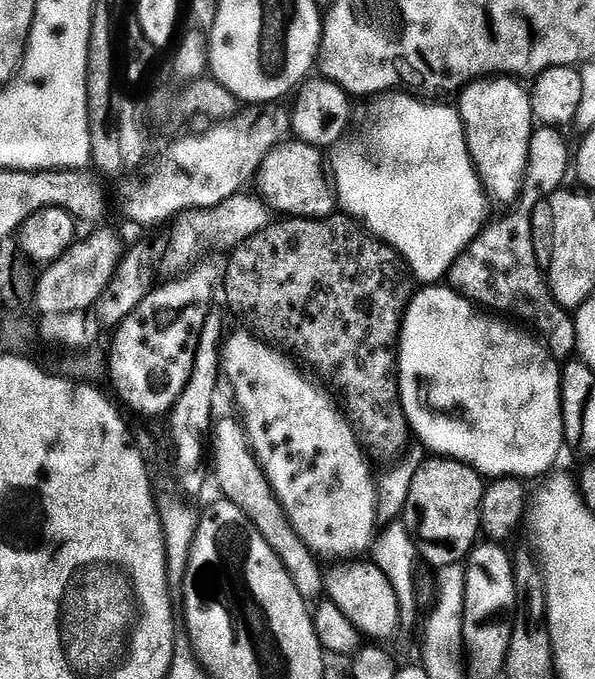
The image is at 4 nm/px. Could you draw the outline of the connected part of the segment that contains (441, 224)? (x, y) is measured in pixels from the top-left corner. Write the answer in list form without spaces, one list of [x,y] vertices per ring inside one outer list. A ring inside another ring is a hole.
[[[408,98],[412,100],[400,100],[393,108],[388,108],[384,112],[384,120],[380,120],[361,140],[353,142],[349,148],[340,146],[335,149],[336,152],[330,156],[330,176],[334,181],[336,190],[336,198],[339,207],[343,209],[347,215],[353,220],[359,220],[373,236],[383,240],[393,248],[401,260],[404,261],[407,271],[412,272],[418,279],[424,280],[420,282],[440,282],[448,275],[448,271],[452,268],[454,261],[459,258],[460,253],[468,247],[468,244],[478,235],[485,227],[488,212],[489,197],[484,190],[484,184],[480,181],[480,175],[476,172],[476,167],[472,165],[470,158],[470,150],[466,146],[466,134],[464,133],[464,123],[460,117],[459,111],[455,107],[447,108],[444,104],[436,104],[440,102],[425,102],[420,98]]]

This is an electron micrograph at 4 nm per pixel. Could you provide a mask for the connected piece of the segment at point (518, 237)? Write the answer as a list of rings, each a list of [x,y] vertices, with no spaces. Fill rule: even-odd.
[[[530,194],[515,197],[511,201],[512,206],[504,214],[487,223],[486,227],[494,232],[494,236],[500,236],[502,246],[510,250],[512,264],[510,264],[510,268],[496,272],[496,278],[492,274],[492,280],[488,286],[492,290],[492,300],[483,300],[479,307],[484,310],[491,310],[496,314],[507,314],[509,317],[517,316],[517,318],[512,318],[517,321],[525,320],[525,322],[520,321],[525,325],[533,324],[533,326],[528,326],[539,333],[553,357],[561,358],[560,356],[564,356],[563,358],[568,358],[573,355],[576,349],[576,321],[570,315],[569,309],[563,308],[553,298],[552,290],[548,287],[546,274],[536,274],[536,271],[542,267],[542,260],[536,257],[536,244],[532,230],[534,200],[527,195]]]

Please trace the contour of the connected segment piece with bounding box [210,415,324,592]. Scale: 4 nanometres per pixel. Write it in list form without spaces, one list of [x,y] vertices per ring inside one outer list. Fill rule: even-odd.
[[[235,415],[232,416],[224,416],[221,420],[219,417],[210,433],[212,456],[216,459],[216,484],[224,491],[221,492],[223,499],[232,500],[252,519],[260,534],[266,538],[266,542],[270,543],[271,549],[278,554],[283,565],[286,566],[287,572],[301,591],[307,591],[309,584],[321,585],[324,576],[322,570],[318,568],[317,557],[301,542],[300,536],[292,528],[292,524],[289,523],[288,517],[284,513],[284,508],[281,507],[277,497],[273,495],[272,487],[269,486],[267,478],[264,477],[264,472],[260,469],[260,464],[256,461],[256,455],[252,453],[252,447],[248,445],[248,435],[244,432],[243,423]]]

